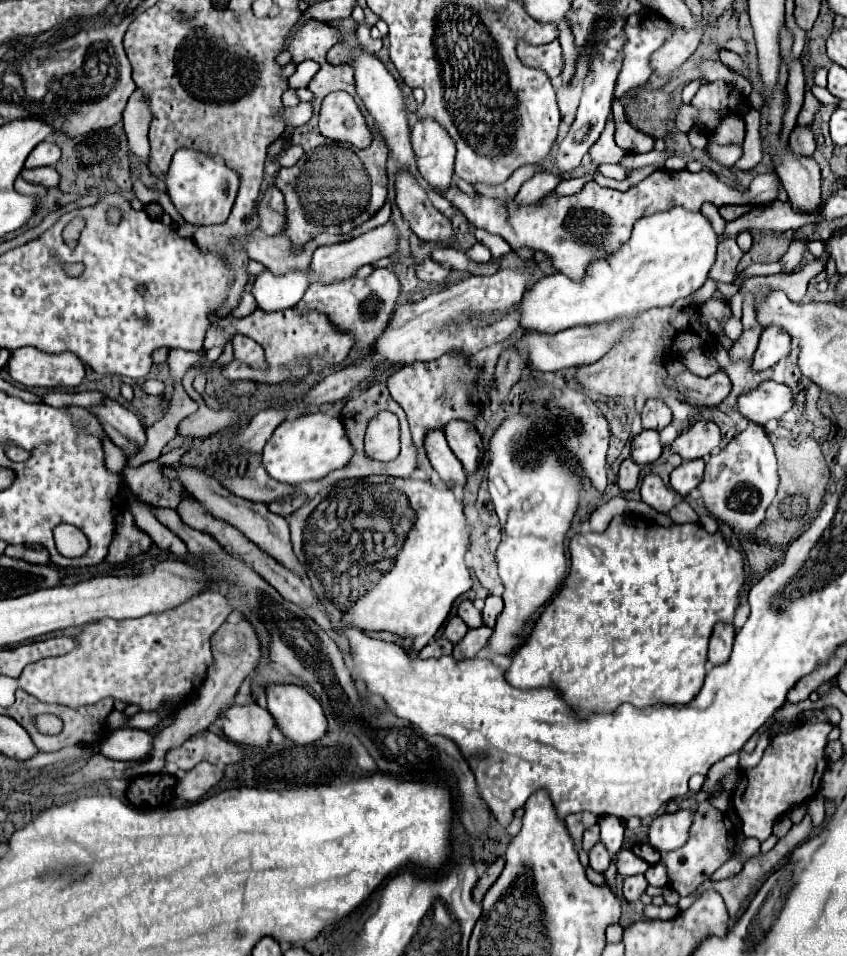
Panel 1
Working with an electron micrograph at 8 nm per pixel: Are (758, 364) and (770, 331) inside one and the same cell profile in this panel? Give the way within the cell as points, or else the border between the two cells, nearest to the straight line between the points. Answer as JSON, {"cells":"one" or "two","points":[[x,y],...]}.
{"cells":"one","points":[[763,363]]}

